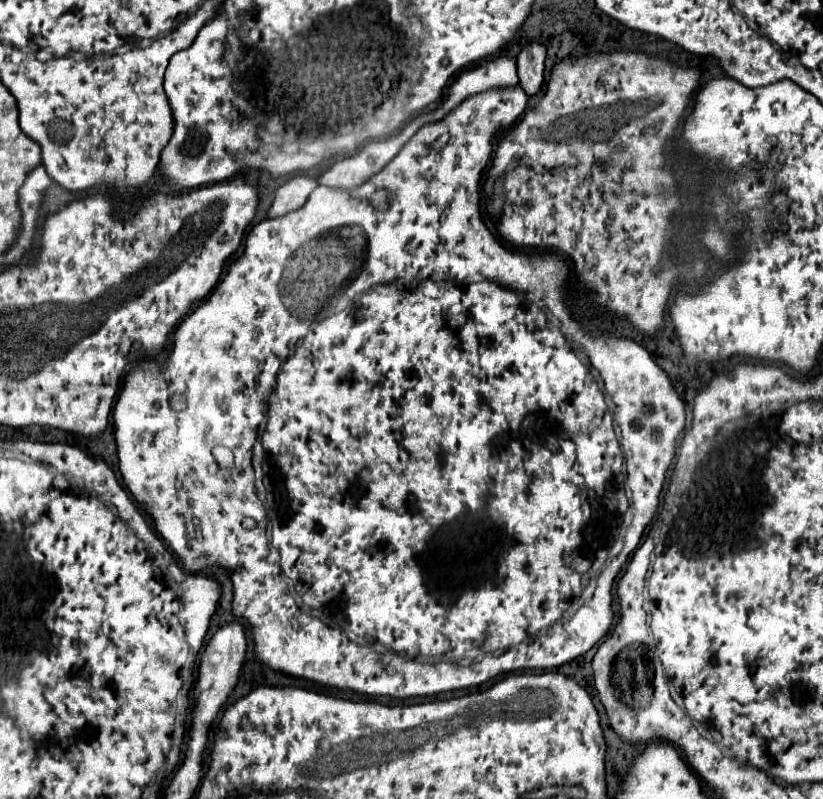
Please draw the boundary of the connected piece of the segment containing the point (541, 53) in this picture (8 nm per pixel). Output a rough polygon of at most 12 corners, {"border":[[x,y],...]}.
{"border":[[536,42],[516,58],[526,96],[542,88],[546,48]]}

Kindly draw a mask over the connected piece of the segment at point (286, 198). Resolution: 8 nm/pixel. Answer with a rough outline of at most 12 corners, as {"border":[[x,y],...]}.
{"border":[[298,174],[276,190],[268,218],[298,210],[318,186]]}

